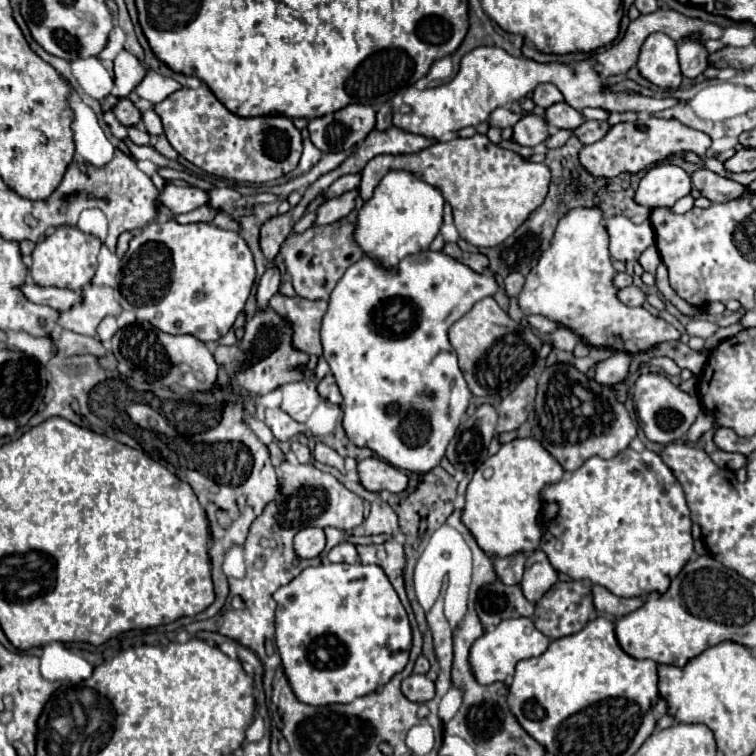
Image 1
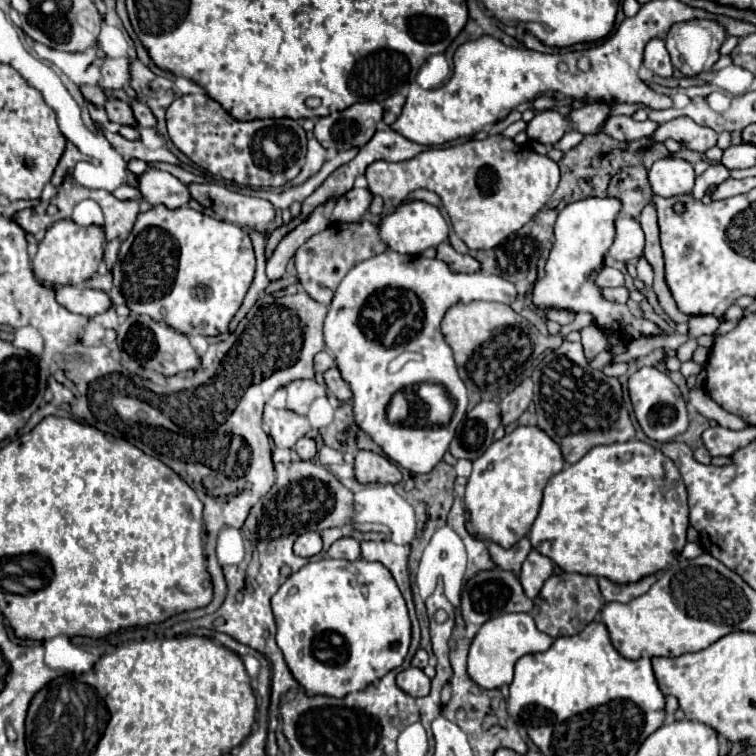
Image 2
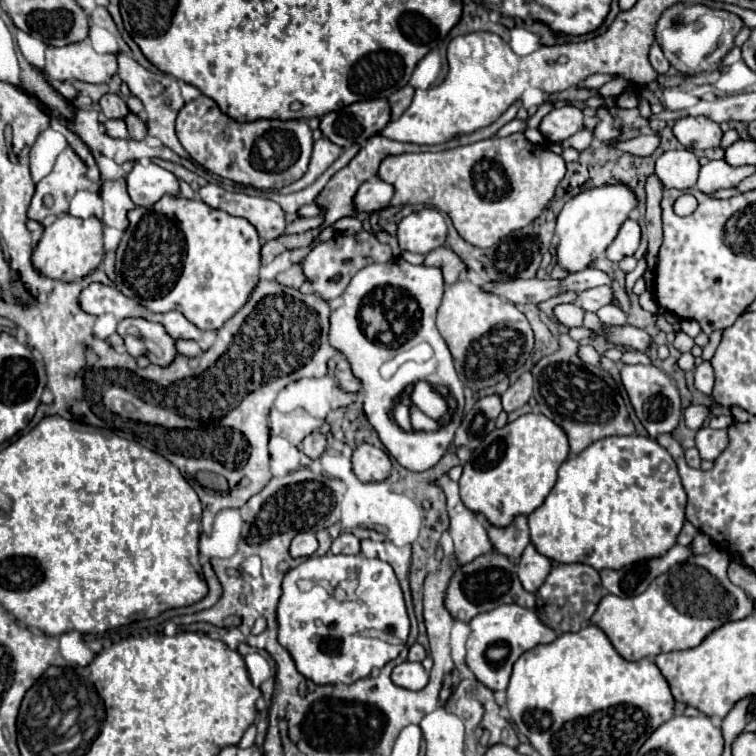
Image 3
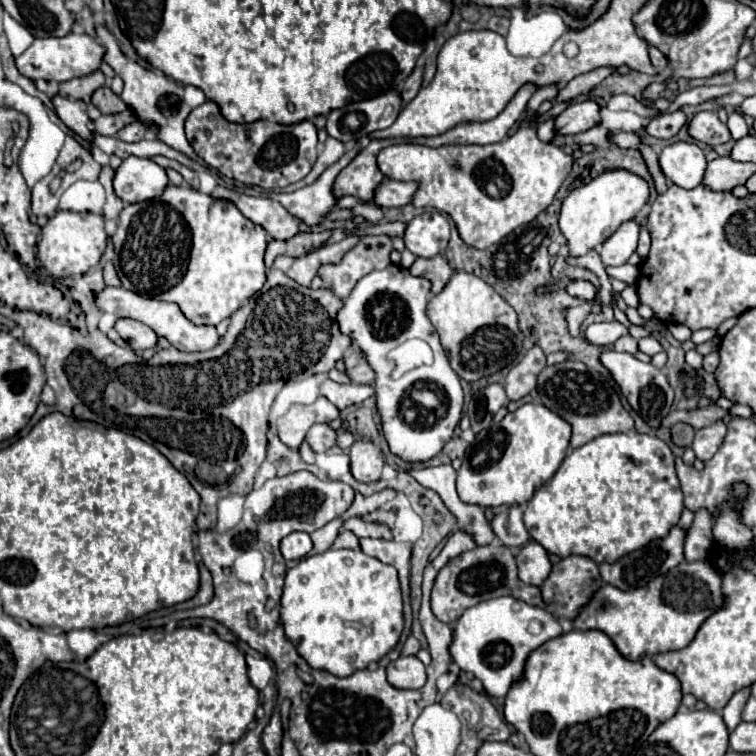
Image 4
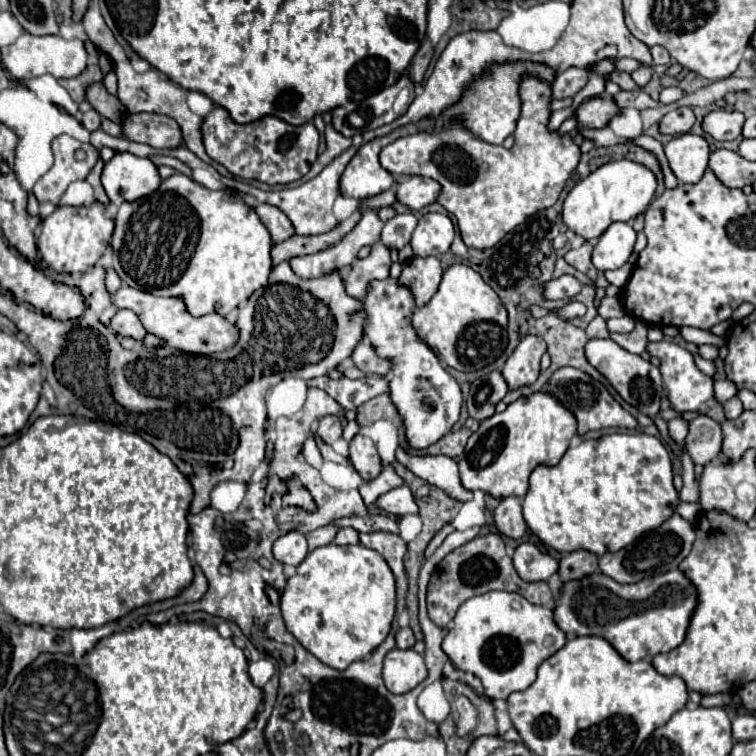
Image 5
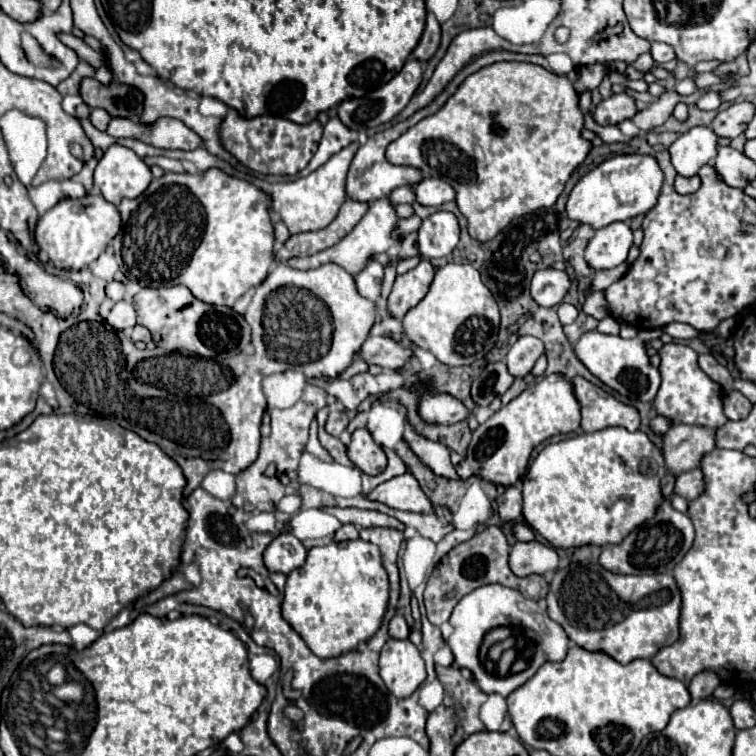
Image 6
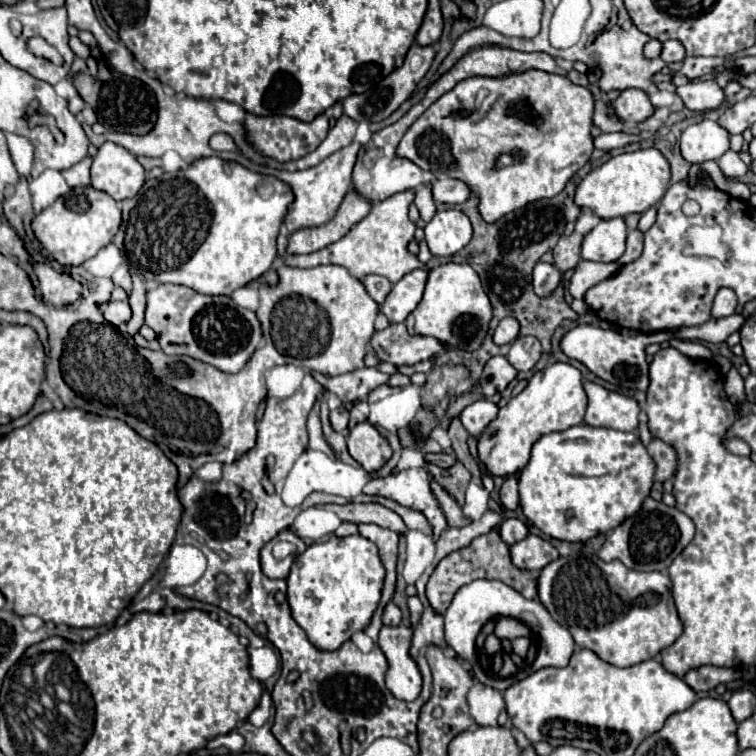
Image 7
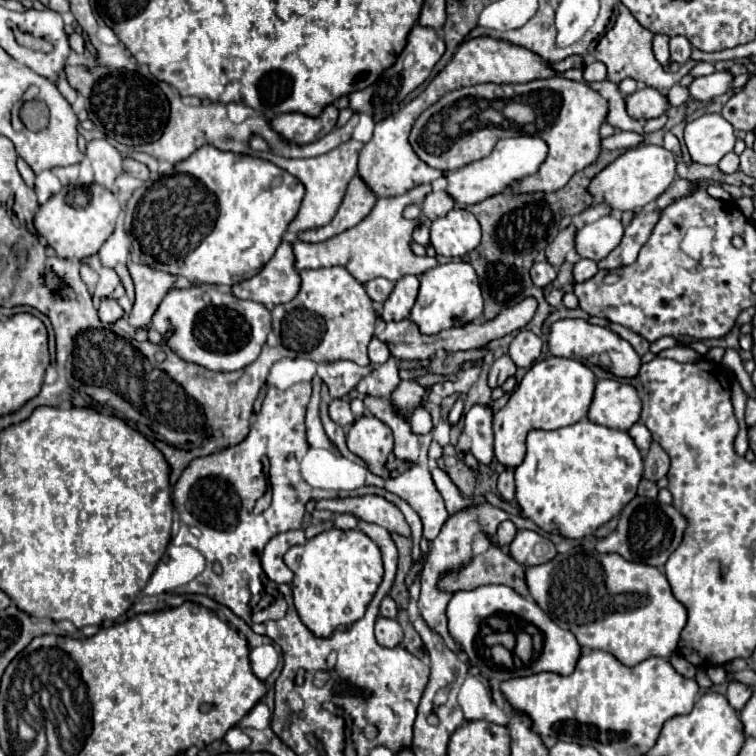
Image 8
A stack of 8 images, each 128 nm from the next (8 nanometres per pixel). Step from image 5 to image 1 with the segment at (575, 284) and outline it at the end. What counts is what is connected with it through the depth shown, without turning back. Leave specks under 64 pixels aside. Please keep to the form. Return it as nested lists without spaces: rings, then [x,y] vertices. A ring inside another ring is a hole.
[[[628,286],[618,290],[618,300],[626,306],[642,306],[644,304],[644,292],[636,286]]]

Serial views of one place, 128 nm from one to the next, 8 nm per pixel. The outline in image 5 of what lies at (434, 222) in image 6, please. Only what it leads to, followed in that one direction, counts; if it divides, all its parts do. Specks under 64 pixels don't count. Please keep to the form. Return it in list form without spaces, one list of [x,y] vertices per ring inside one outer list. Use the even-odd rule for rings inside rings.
[[[424,214],[412,234],[414,256],[442,256],[454,240],[454,224],[446,214]]]

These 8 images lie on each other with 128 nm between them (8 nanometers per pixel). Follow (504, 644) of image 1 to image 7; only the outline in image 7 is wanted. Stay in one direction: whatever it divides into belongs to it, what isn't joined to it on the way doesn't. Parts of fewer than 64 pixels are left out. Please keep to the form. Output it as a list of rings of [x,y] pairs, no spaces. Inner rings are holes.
[[[474,580],[470,584],[462,586],[454,594],[454,600],[444,614],[444,622],[446,622],[446,642],[456,650],[456,654],[460,658],[464,658],[472,664],[472,672],[480,682],[484,682],[484,684],[488,684],[500,692],[506,690],[508,686],[512,686],[514,682],[530,676],[532,672],[536,672],[540,668],[546,668],[546,666],[564,668],[570,662],[570,656],[574,652],[574,640],[572,640],[570,632],[550,616],[550,612],[542,606],[540,600],[526,600],[522,594],[518,594],[514,588],[506,586],[500,580]],[[498,616],[510,616],[510,618],[522,620],[530,630],[534,630],[534,634],[540,638],[540,644],[542,644],[538,650],[538,656],[534,658],[534,662],[528,668],[518,670],[516,674],[510,674],[504,678],[498,674],[492,674],[492,670],[480,662],[478,652],[476,652],[476,636],[480,634],[482,626],[486,622],[498,618]]]

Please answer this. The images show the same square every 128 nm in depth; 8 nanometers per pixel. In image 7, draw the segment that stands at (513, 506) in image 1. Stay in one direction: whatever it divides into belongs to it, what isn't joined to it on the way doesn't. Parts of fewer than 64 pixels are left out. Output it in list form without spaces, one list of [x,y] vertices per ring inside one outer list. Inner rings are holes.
[[[566,362],[548,364],[544,370],[534,372],[526,388],[500,408],[498,418],[478,438],[478,458],[492,476],[512,476],[522,470],[530,460],[532,444],[550,432],[562,432],[570,426],[582,424],[586,412],[586,392],[578,368]],[[446,453],[425,454],[424,460],[428,463],[440,466],[440,468],[451,468],[457,461],[455,455]]]

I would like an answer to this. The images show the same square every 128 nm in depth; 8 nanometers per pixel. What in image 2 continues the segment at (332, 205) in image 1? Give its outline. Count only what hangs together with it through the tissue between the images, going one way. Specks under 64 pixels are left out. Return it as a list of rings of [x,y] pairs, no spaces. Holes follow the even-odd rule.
[[[352,188],[350,192],[346,192],[336,204],[334,204],[334,212],[332,212],[332,220],[334,222],[354,222],[360,220],[370,204],[372,204],[370,190],[368,188]]]

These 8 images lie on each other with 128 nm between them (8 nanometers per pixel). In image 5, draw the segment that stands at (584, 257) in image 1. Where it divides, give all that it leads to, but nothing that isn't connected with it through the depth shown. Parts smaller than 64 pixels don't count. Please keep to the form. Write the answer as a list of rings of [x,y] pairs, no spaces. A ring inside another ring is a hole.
[[[616,160],[600,166],[588,178],[580,180],[564,200],[564,224],[586,240],[598,238],[612,222],[628,222],[642,214],[656,192],[656,176],[632,160]]]

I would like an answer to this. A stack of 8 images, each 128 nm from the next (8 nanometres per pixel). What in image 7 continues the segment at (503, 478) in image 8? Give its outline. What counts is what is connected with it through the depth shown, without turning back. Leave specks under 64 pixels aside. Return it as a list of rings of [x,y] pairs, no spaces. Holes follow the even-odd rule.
[[[508,476],[500,488],[500,502],[506,510],[516,510],[520,498],[518,498],[518,480],[516,476]]]

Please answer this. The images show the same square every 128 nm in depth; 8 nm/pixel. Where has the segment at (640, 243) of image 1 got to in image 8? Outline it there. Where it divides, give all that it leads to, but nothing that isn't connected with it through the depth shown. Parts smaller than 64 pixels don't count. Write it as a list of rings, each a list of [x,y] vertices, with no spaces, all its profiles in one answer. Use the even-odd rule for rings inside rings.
[[[608,214],[598,218],[596,222],[584,224],[576,230],[574,244],[580,258],[590,258],[594,262],[606,258],[622,240],[622,222],[618,216]]]

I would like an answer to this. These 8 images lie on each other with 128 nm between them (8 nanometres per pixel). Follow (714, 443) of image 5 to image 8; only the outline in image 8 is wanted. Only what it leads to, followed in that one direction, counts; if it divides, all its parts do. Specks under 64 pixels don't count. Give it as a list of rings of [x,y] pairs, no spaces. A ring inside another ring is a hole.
[[[652,442],[646,458],[644,458],[644,478],[658,482],[660,478],[666,476],[670,468],[670,458],[666,456],[664,448],[658,442]]]

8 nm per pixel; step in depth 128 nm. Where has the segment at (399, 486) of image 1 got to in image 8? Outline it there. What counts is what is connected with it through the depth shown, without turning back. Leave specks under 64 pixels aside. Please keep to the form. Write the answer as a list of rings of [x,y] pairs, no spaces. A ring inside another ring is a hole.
[[[366,412],[362,418],[354,420],[348,432],[348,448],[368,464],[370,472],[389,478],[390,472],[384,464],[392,452],[392,430],[376,416]]]

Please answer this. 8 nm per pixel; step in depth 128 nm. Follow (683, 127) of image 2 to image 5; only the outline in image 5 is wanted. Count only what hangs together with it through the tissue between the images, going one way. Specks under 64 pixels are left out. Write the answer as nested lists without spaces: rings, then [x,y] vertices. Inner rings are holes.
[[[714,110],[710,112],[704,122],[702,128],[704,132],[708,132],[714,140],[736,140],[742,134],[742,124],[744,124],[746,116],[738,110]]]

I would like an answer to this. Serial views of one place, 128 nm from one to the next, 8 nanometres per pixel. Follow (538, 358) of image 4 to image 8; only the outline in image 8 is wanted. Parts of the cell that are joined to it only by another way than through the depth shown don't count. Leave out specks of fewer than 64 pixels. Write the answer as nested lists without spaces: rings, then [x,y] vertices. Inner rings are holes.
[[[520,330],[510,344],[510,358],[518,368],[528,370],[540,358],[540,350],[542,350],[542,338],[536,336],[534,332]]]

